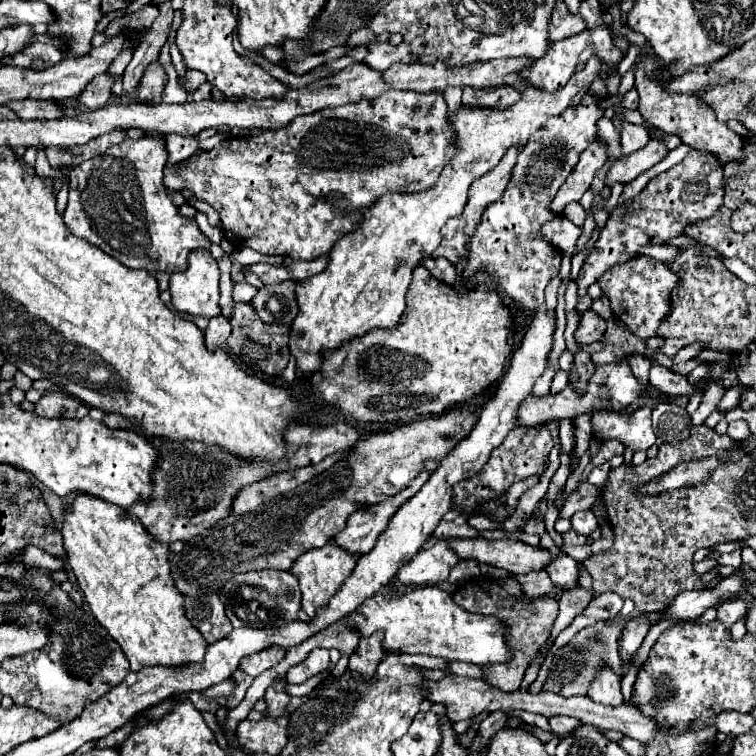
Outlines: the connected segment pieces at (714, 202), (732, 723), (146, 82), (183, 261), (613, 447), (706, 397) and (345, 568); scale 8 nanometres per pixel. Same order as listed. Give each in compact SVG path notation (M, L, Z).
M691 150L683 162L675 164L667 172L655 176L641 194L627 200L625 204L617 206L593 252L587 256L577 284L579 284L579 302L577 312L585 312L591 308L591 300L587 296L587 286L593 284L601 274L605 274L609 268L617 264L625 264L641 254L641 250L649 244L667 244L669 238L681 236L689 224L695 224L697 220L707 220L715 214L715 210L723 204L723 168L717 164L717 156L709 156L709 152L695 152Z
M719 712L715 718L715 728L727 736L741 736L751 732L753 728L753 716L743 712Z
M153 62L147 66L143 78L141 78L141 86L139 86L139 100L147 102L147 104L159 104L161 96L163 96L163 88L167 82L167 74L161 68L159 62Z
M147 132L141 140L125 140L117 146L111 146L101 156L95 156L87 162L69 170L71 186L69 186L69 202L63 214L67 228L91 244L105 250L109 256L117 258L121 264L129 268L145 268L151 274L159 270L177 272L187 268L187 256L195 248L209 248L209 240L201 234L195 220L187 220L179 216L177 206L165 192L163 186L163 168L167 162L165 136L157 132Z
M611 440L609 442L603 442L601 443L601 447L599 449L599 452L596 456L594 456L589 464L586 466L585 470L583 471L580 481L583 482L588 479L589 474L593 470L594 467L607 462L610 460L613 456L616 455L623 455L625 451L625 447L620 442L617 442L617 440Z
M710 382L706 388L699 408L691 415L691 423L694 426L704 424L706 418L716 410L725 393L725 388L715 382Z
M329 544L329 546L323 546L319 550L311 550L311 552L301 554L295 560L291 572L299 578L299 584L301 584L301 596L303 596L301 604L303 604L303 610L309 616L315 616L319 608L329 604L329 600L337 594L341 584L349 578L349 572L353 572L355 564L357 564L357 556L349 554L347 550L339 548L337 544Z

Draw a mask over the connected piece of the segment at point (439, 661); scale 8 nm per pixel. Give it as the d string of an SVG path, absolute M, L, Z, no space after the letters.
M406 653L401 655L401 662L403 662L403 664L407 664L408 666L417 665L422 668L440 670L444 670L446 668L446 664L448 663L446 659L440 657L433 657L425 654L411 655Z

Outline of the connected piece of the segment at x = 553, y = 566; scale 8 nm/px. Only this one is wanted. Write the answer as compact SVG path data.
M559 556L555 558L549 566L547 566L547 572L551 576L551 580L567 590L571 588L577 588L577 578L579 578L579 570L577 570L577 562L569 556Z

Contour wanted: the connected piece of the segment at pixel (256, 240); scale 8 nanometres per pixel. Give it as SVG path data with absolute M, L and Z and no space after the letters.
M385 92L383 94L383 104L379 106L379 114L375 112L375 122L351 122L351 120L337 120L337 118L329 118L323 114L311 114L311 116L303 116L301 118L301 128L295 124L289 124L285 128L277 128L277 130L265 130L259 132L257 136L249 135L247 137L230 137L221 143L218 148L207 150L201 156L191 158L187 162L179 162L172 167L164 169L164 183L168 190L181 191L183 189L191 190L191 194L207 204L211 204L219 216L221 216L221 232L225 234L225 238L237 246L237 248L253 248L261 254L287 254L293 260L315 260L323 254L327 254L333 244L353 232L359 222L363 220L363 210L371 208L383 194L387 192L401 192L401 194L413 194L413 192L423 192L425 188L431 188L441 170L449 164L449 160L457 154L457 144L455 144L455 132L449 124L449 114L447 114L447 104L443 100L441 92L429 92L429 94L419 94L419 92Z

